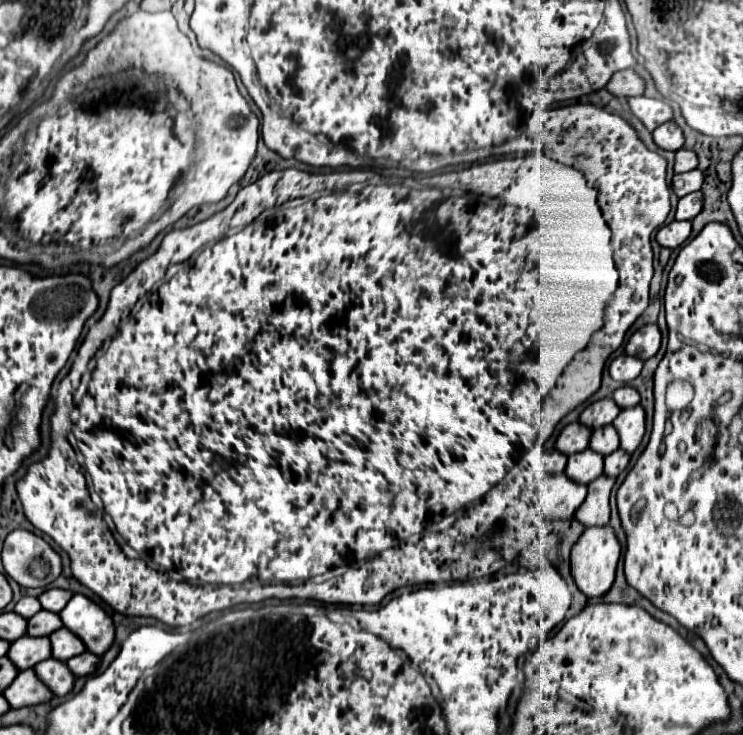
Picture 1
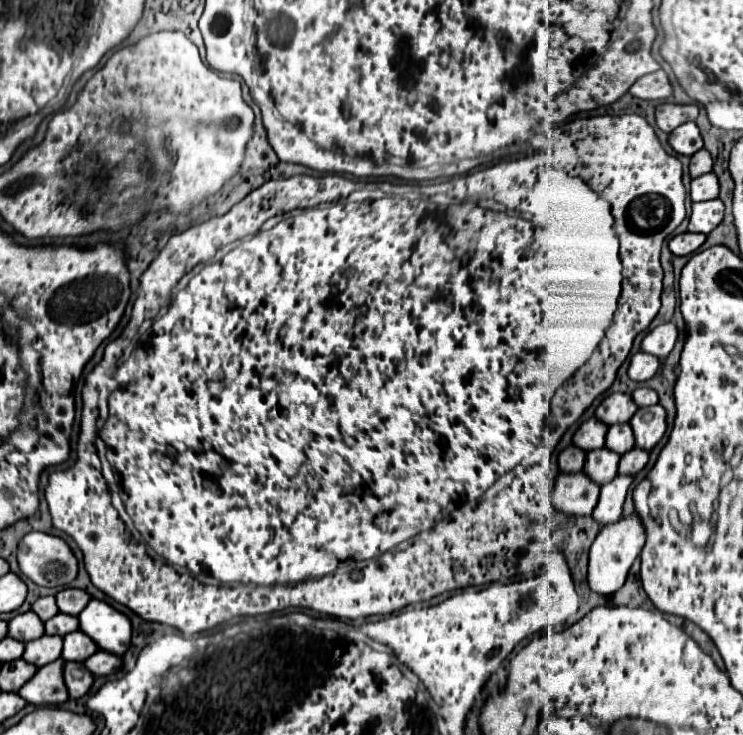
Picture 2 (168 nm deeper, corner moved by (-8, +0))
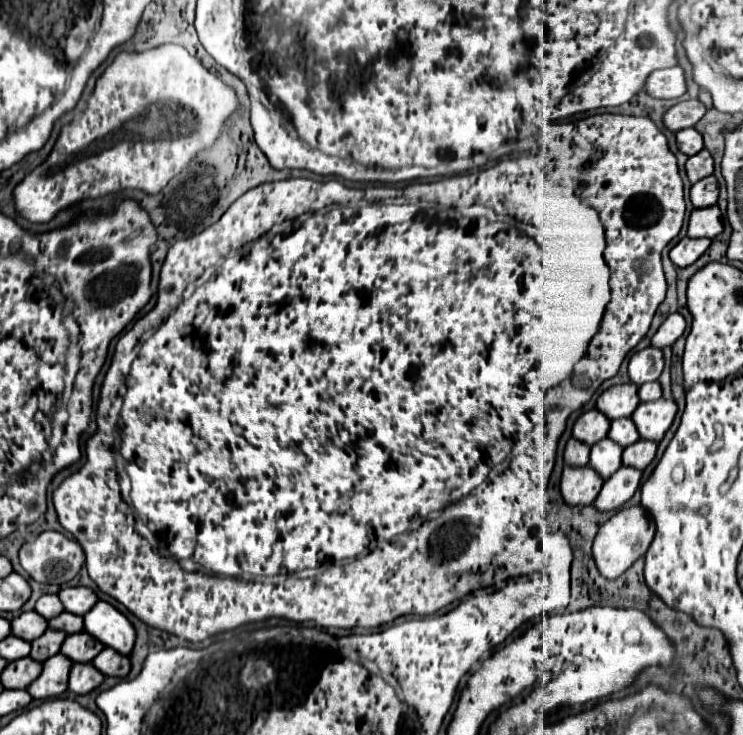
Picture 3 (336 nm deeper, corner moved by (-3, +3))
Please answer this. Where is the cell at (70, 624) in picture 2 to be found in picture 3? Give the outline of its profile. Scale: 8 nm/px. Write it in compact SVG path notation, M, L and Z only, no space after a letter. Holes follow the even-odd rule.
M61 612L59 616L49 620L49 628L51 630L63 630L67 634L75 634L75 632L83 630L83 616L77 616L71 612Z

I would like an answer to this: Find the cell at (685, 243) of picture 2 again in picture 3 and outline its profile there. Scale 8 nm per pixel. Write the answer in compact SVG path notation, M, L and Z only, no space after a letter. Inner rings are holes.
M683 238L671 248L669 252L671 262L679 268L685 268L693 264L709 248L709 244L711 244L709 238Z

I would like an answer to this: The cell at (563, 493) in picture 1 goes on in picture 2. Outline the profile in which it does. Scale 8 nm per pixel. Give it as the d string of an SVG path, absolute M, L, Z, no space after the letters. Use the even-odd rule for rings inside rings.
M560 473L554 483L552 503L566 515L592 515L600 487L584 473Z

